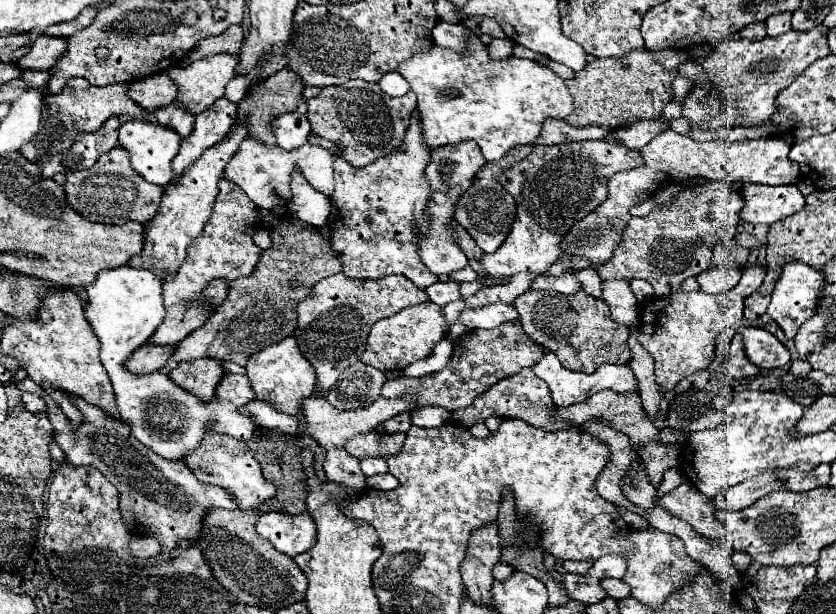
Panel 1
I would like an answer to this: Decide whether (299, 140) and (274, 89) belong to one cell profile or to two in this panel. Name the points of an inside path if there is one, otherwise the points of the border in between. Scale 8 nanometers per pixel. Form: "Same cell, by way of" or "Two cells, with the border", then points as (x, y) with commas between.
Two cells, with the border (275, 145), (275, 136), (271, 131), (272, 120), (275, 120), (276, 118), (278, 118), (278, 116), (290, 112), (299, 112), (302, 114), (306, 113)

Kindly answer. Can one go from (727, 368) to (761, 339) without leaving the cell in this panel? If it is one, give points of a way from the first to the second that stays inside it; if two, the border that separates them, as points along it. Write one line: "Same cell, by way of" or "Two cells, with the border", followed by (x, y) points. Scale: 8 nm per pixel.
Two cells, with the border (738, 333), (741, 335), (746, 358), (763, 371)

